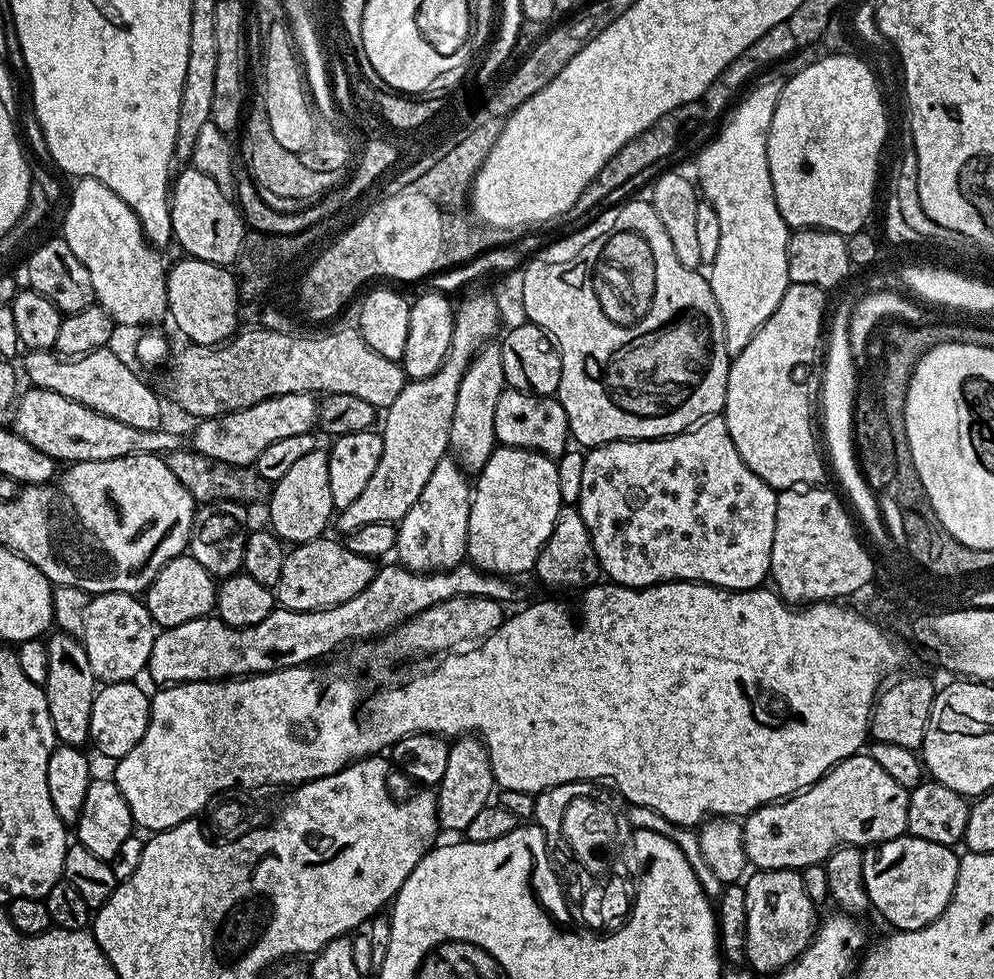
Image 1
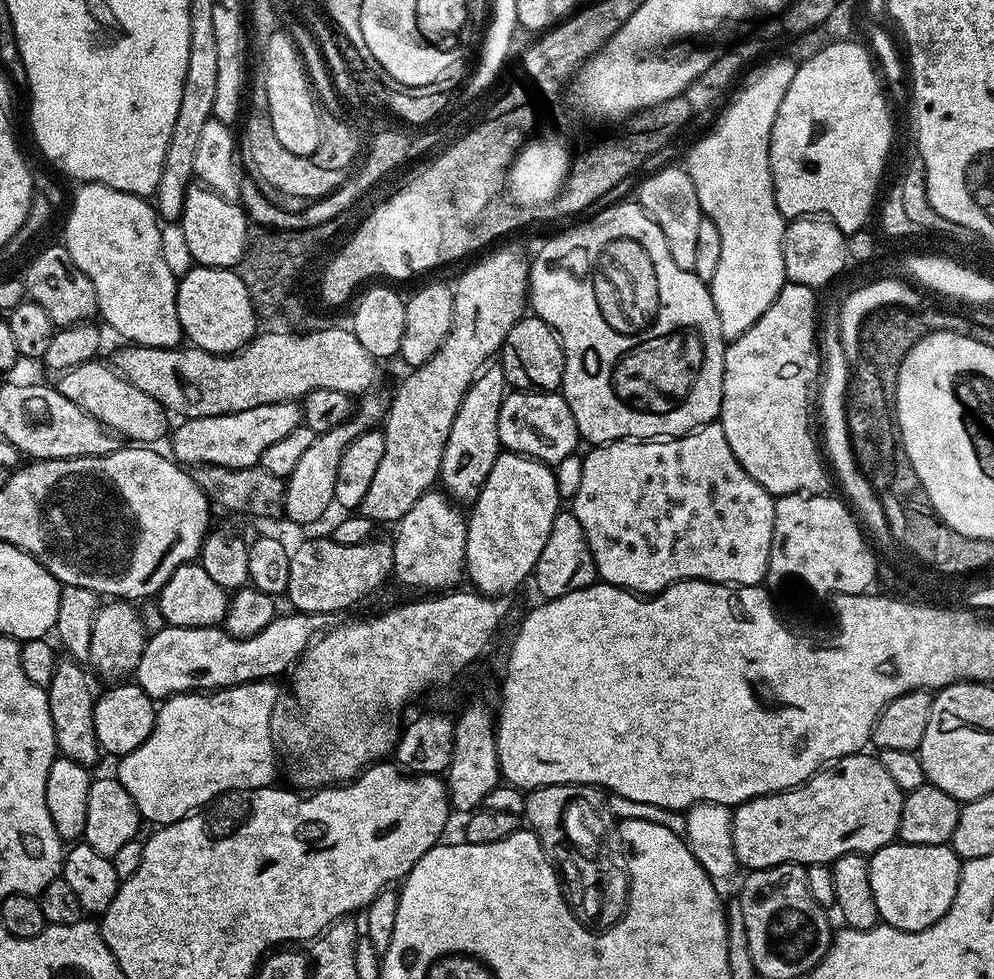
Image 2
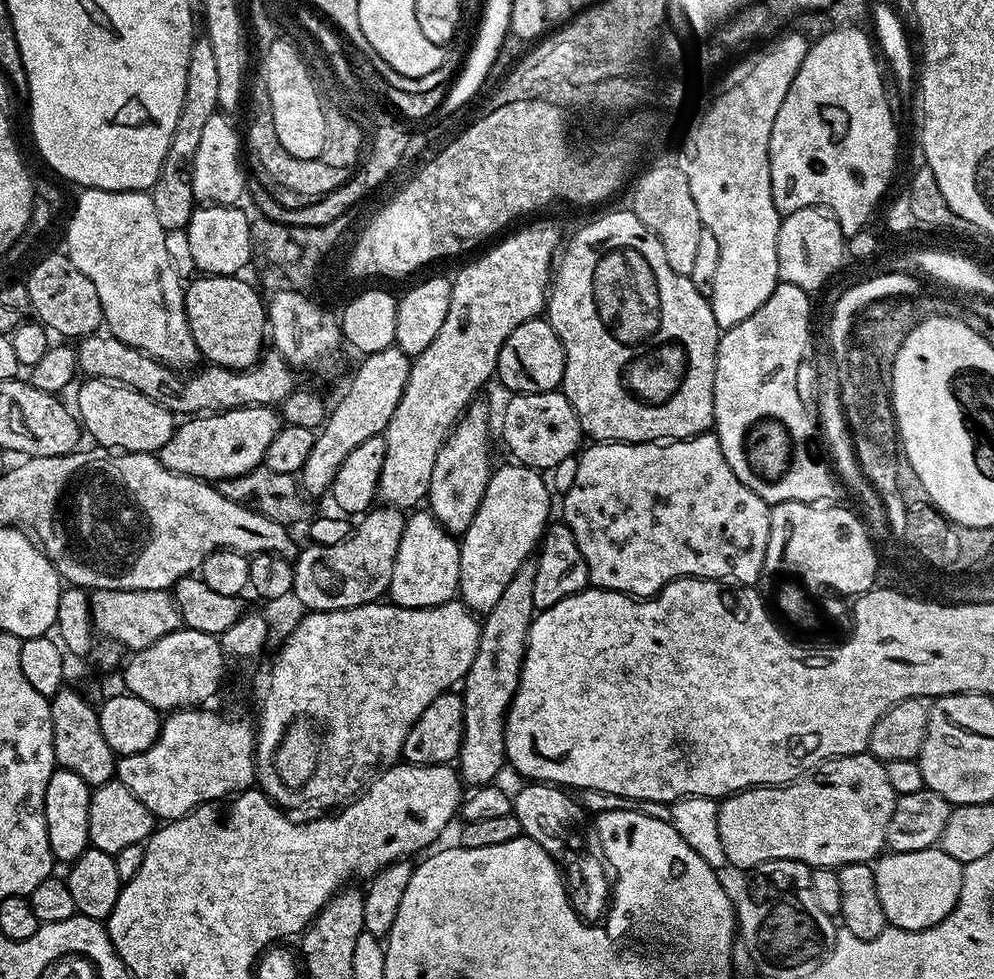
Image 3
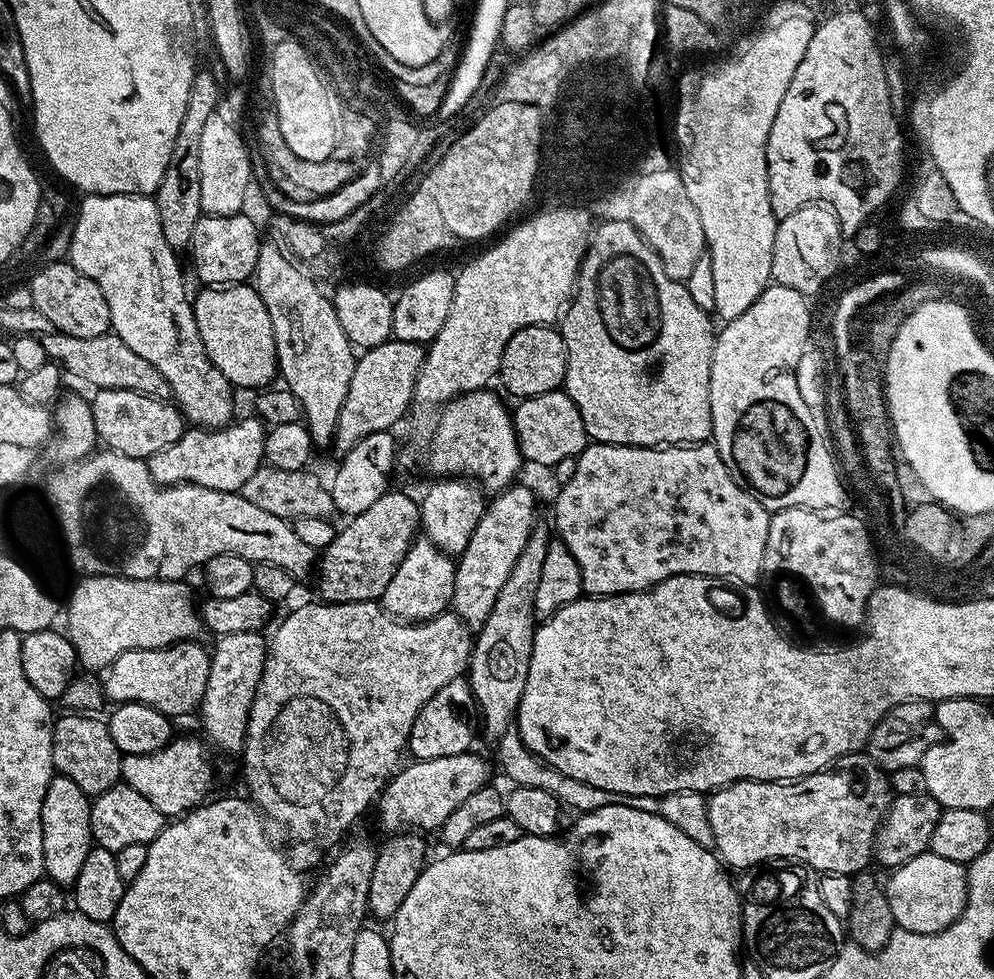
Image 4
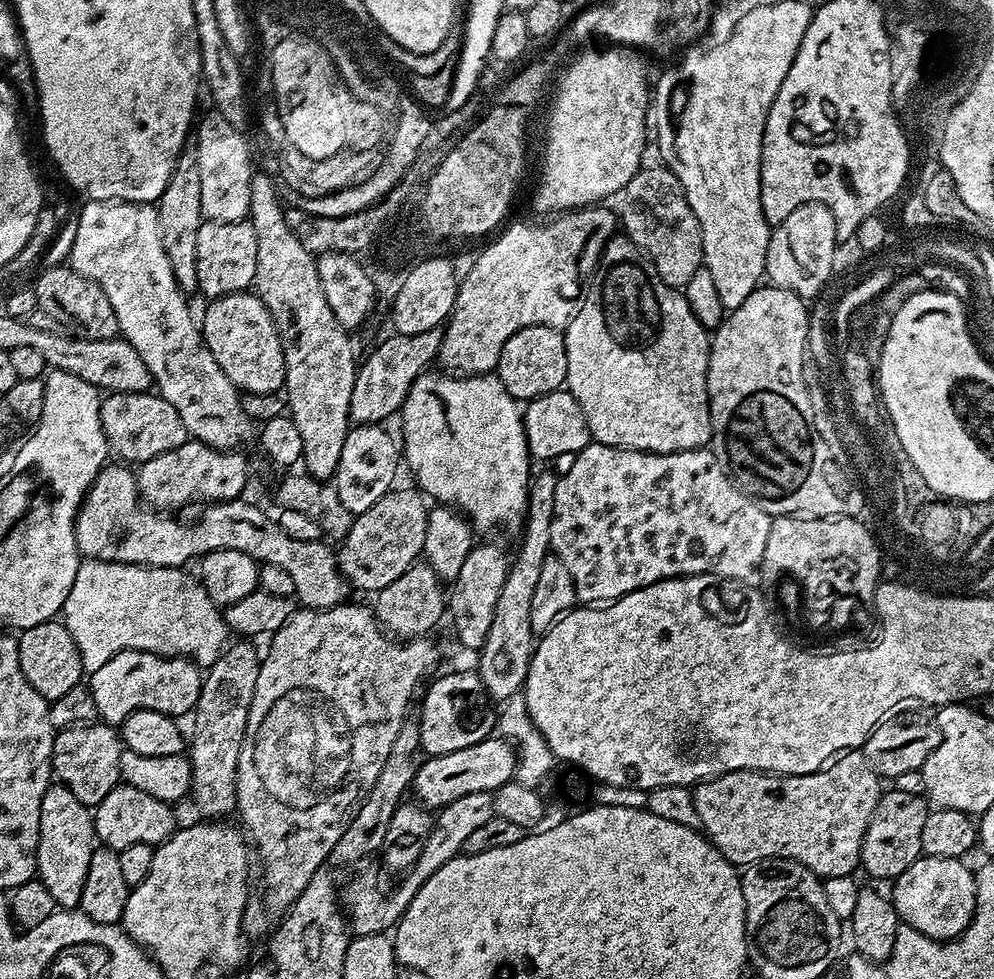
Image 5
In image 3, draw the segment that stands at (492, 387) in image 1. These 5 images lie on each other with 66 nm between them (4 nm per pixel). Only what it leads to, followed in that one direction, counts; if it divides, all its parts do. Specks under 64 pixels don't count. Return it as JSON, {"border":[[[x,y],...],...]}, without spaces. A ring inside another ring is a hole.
{"border":[[[477,398],[472,401],[464,410],[464,415],[456,421],[456,427],[452,429],[452,433],[448,435],[448,439],[445,440],[442,450],[438,450],[438,458],[434,458],[434,471],[430,474],[430,486],[428,487],[428,494],[426,497],[427,507],[430,509],[432,516],[437,520],[439,524],[445,528],[446,531],[453,534],[463,534],[466,529],[470,526],[470,522],[474,522],[474,514],[478,514],[478,506],[482,506],[482,494],[486,494],[486,486],[488,480],[492,477],[494,471],[494,463],[492,464],[492,432],[494,436],[494,428],[488,425],[488,408],[482,402],[483,399]]]}

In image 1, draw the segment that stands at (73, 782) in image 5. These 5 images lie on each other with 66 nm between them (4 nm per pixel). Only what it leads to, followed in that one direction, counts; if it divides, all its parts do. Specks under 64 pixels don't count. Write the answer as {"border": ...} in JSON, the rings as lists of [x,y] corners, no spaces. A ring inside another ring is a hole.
{"border":[[[56,630],[47,637],[46,643],[46,659],[50,670],[46,673],[46,682],[42,687],[50,706],[50,722],[54,722],[54,734],[60,744],[84,748],[90,740],[90,710],[94,710],[98,681],[90,670],[86,650],[75,635]]]}

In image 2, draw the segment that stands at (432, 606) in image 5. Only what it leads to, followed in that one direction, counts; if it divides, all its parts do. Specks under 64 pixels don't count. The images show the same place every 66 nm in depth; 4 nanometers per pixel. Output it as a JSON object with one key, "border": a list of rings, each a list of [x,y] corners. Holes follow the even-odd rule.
{"border":[[[429,490],[406,510],[406,514],[395,525],[396,536],[392,540],[394,550],[394,580],[405,584],[408,588],[417,588],[420,594],[439,594],[457,587],[461,579],[465,579],[464,563],[466,562],[466,534],[468,533],[468,522],[465,513],[447,495],[440,490]]]}

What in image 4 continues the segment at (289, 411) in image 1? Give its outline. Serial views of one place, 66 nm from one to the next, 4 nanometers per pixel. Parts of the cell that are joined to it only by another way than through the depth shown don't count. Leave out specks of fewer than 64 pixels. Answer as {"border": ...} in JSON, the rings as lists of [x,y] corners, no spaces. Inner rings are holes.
{"border":[[[259,418],[240,420],[226,428],[189,427],[166,450],[149,456],[146,463],[150,474],[165,486],[170,484],[197,484],[210,490],[239,492],[242,485],[250,479],[250,474],[265,463],[264,434],[266,425]],[[240,420],[240,421],[239,421]]]}

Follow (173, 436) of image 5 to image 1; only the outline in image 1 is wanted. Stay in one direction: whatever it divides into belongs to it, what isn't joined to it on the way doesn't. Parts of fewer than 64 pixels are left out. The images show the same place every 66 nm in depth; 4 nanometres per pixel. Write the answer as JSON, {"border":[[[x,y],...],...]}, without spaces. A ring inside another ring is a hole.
{"border":[[[99,348],[85,356],[61,358],[55,351],[25,351],[24,372],[28,375],[28,384],[42,390],[56,391],[63,397],[73,399],[106,418],[117,419],[118,422],[134,426],[137,430],[154,431],[161,427],[160,400],[156,392],[140,380],[140,376],[128,364],[123,364],[108,348]]]}

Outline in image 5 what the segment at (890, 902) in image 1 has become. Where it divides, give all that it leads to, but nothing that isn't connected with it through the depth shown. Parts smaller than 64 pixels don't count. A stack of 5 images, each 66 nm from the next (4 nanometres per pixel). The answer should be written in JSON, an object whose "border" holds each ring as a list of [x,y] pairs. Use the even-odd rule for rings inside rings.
{"border":[[[921,855],[903,874],[897,876],[891,885],[890,899],[896,907],[896,915],[911,931],[928,936],[933,942],[955,940],[968,928],[972,915],[976,913],[976,872],[964,865],[963,859],[934,858]]]}

